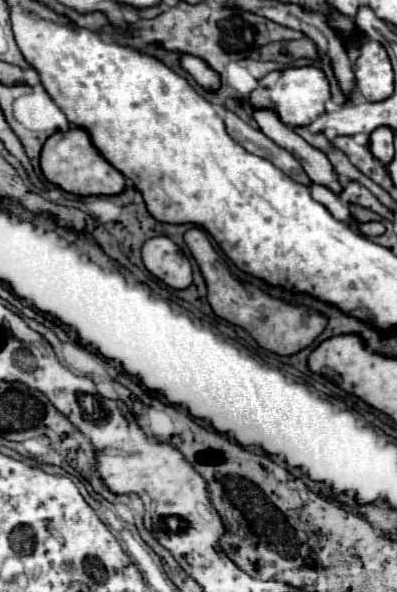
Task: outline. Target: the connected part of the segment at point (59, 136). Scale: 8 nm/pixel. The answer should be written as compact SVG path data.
M70 127L66 133L54 133L44 143L40 153L40 169L44 177L60 189L74 195L118 195L124 189L124 175L116 171L92 145L88 133L80 127Z

